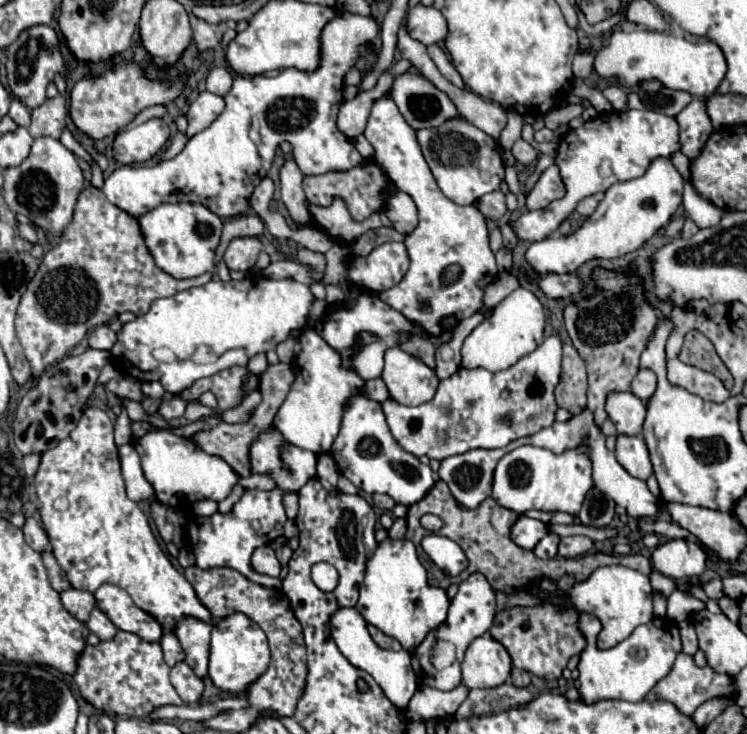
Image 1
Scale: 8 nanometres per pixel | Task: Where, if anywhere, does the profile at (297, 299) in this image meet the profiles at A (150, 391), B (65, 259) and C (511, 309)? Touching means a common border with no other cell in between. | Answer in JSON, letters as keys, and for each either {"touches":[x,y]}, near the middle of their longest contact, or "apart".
{"A":{"touches":[159,382]},"B":{"touches":[174,294]},"C":"apart"}

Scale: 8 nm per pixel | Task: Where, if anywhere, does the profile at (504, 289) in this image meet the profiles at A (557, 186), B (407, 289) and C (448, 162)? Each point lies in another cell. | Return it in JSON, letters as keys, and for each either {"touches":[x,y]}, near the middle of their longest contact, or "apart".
{"A":"apart","B":{"touches":[485,289]},"C":"apart"}

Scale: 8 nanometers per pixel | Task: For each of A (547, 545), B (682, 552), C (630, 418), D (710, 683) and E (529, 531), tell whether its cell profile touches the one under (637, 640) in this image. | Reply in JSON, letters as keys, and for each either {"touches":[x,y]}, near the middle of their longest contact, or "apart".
{"A":"apart","B":"apart","C":"apart","D":{"touches":[663,677]},"E":"apart"}

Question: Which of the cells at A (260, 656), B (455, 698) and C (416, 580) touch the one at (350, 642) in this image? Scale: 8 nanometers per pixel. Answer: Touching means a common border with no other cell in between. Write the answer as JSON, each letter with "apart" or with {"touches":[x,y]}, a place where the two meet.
{"A":"apart","B":{"touches":[411,697]},"C":{"touches":[361,615]}}

